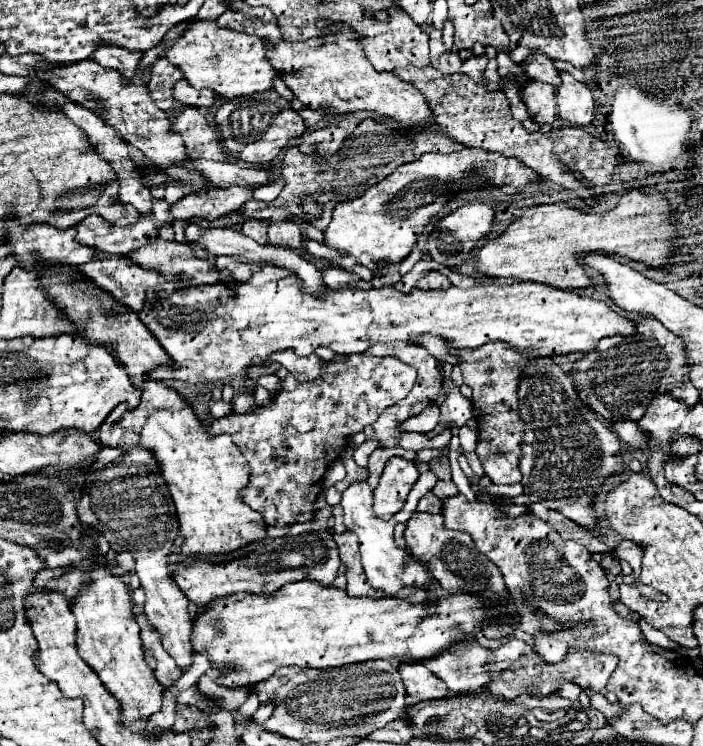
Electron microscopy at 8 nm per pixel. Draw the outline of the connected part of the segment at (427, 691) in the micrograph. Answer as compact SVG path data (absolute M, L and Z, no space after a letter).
M403 664L399 666L401 680L405 684L405 692L411 700L431 700L431 698L445 698L451 696L449 688L441 678L437 678L431 670L427 670L425 664Z

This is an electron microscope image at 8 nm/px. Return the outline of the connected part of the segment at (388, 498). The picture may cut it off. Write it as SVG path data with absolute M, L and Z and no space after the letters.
M391 458L385 464L379 486L373 490L375 504L373 510L381 520L389 520L395 512L399 512L405 504L405 498L419 478L419 472L411 460Z

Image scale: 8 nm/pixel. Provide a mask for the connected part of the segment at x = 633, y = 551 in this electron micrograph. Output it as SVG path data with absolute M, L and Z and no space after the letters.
M623 542L621 546L617 546L617 548L613 550L613 554L615 554L617 560L630 562L635 579L640 576L643 551L641 555L641 550L639 550L639 546L637 546L635 542Z

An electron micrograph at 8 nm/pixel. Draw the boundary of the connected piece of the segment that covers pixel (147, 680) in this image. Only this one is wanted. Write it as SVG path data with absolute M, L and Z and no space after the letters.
M103 568L91 570L89 580L89 588L71 604L71 612L77 618L77 652L99 674L105 688L117 696L123 722L129 726L139 720L145 722L151 714L159 712L163 686L155 680L141 652L139 624L133 620L131 608L131 590Z

